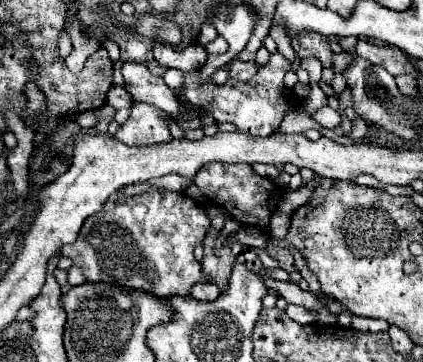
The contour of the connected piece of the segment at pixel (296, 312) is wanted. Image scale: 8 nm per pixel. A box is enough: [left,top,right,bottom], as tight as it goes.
[286,304,314,324]

